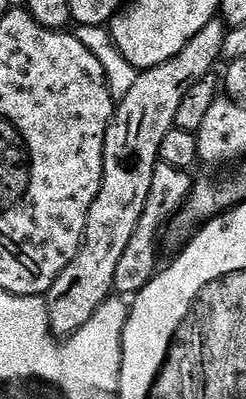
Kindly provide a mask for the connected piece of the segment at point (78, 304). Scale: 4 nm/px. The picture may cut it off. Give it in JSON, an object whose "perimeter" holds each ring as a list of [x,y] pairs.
{"perimeter":[[[215,18],[175,54],[154,68],[146,68],[140,73],[127,93],[127,98],[116,101],[113,119],[105,135],[105,153],[103,154],[103,178],[95,202],[87,214],[87,226],[81,239],[81,248],[71,258],[67,270],[55,278],[47,293],[49,305],[49,330],[54,337],[74,336],[81,327],[99,310],[103,301],[114,295],[115,270],[119,267],[119,258],[131,242],[131,234],[143,218],[143,206],[147,206],[147,194],[151,190],[151,178],[155,175],[155,166],[161,158],[161,147],[167,130],[173,128],[175,110],[179,102],[199,78],[214,71],[217,60],[222,57],[223,38],[227,31],[224,20]]]}

